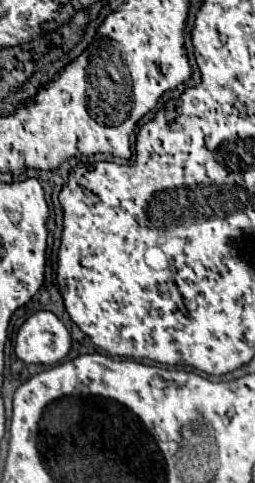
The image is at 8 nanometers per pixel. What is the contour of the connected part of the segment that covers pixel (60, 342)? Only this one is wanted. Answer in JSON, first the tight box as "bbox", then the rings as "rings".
{"bbox":[17,312,71,364],"rings":[[[53,312],[33,314],[17,334],[17,356],[27,364],[57,364],[71,350],[71,334]]]}

